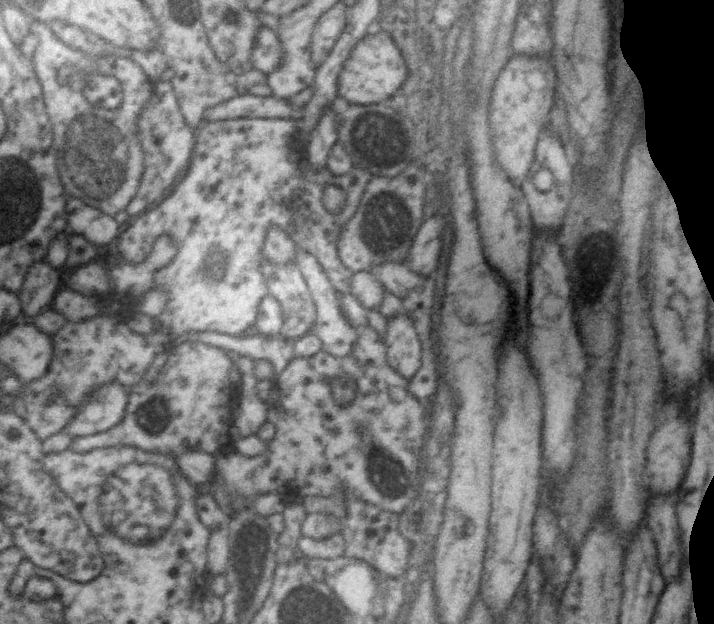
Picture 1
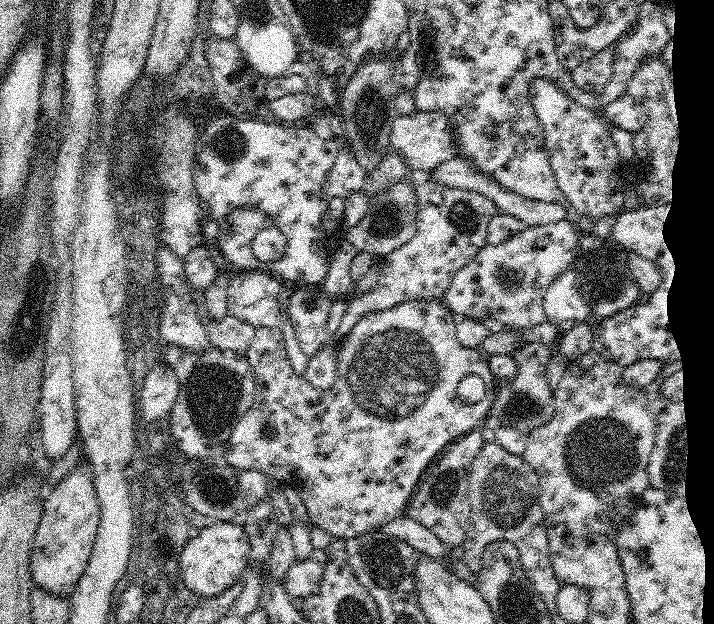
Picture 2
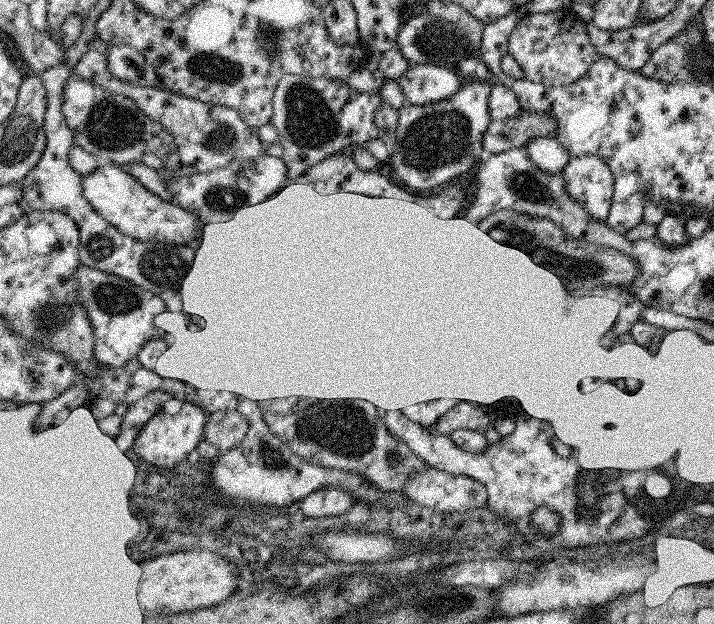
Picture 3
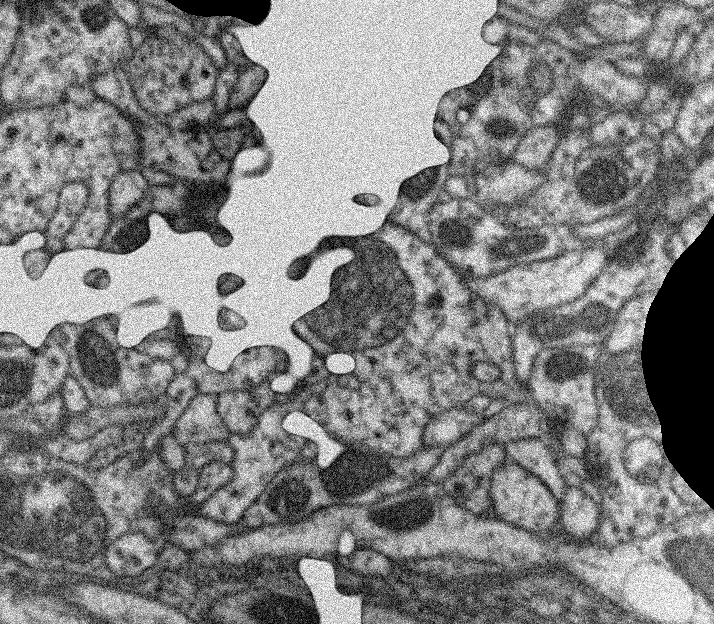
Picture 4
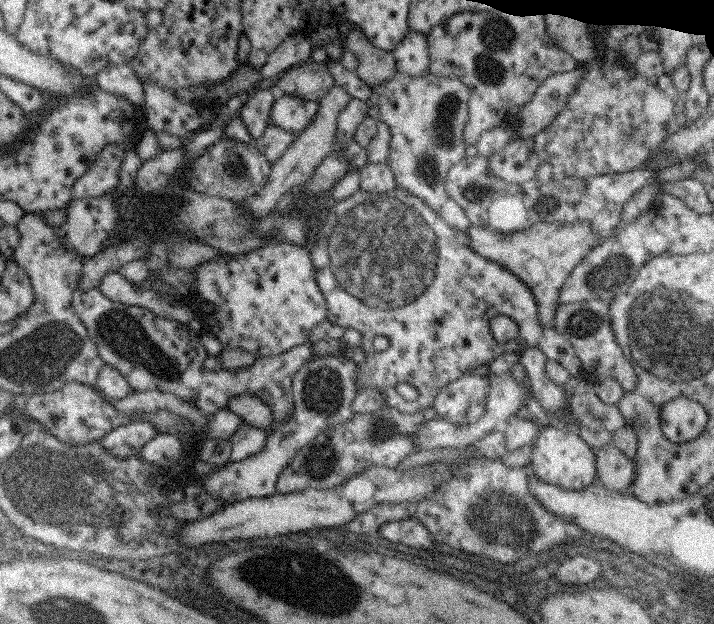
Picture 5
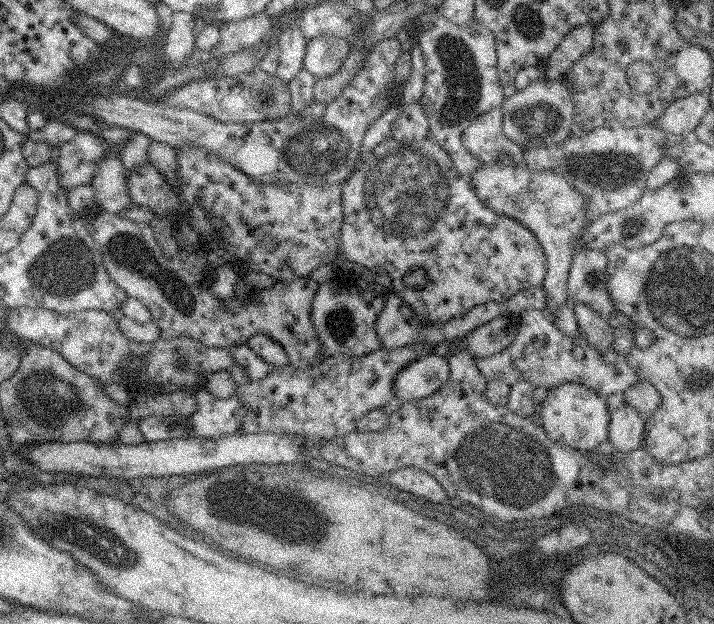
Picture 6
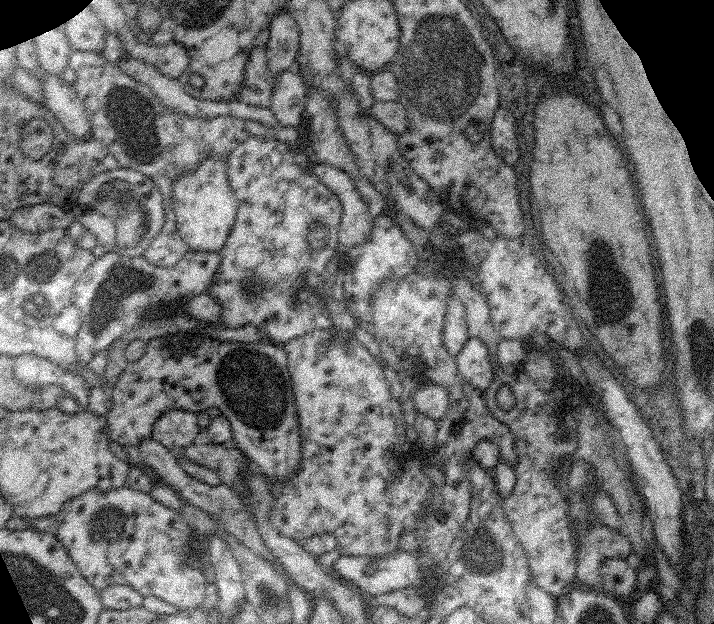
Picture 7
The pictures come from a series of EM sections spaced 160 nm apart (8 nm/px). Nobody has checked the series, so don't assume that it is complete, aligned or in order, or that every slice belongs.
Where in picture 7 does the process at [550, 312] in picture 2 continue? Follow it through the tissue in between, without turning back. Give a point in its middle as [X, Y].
[175, 429]

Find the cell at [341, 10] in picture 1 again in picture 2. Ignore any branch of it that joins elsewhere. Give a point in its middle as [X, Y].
[282, 556]

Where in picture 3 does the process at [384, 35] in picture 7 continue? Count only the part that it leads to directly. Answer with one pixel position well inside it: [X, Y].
[166, 438]

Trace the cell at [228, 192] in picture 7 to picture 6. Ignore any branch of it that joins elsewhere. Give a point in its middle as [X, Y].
[543, 201]

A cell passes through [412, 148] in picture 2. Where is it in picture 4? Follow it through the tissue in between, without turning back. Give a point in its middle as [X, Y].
[128, 188]

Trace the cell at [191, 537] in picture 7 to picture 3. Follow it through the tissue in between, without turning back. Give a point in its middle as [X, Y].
[552, 52]

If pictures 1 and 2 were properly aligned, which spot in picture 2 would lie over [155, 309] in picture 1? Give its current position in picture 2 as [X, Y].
[453, 331]

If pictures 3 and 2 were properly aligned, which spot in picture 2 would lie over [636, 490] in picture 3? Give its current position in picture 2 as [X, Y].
[146, 99]

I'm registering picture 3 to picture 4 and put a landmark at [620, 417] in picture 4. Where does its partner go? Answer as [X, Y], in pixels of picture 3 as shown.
[70, 350]

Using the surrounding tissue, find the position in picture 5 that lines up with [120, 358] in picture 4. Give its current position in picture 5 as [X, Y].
[145, 328]

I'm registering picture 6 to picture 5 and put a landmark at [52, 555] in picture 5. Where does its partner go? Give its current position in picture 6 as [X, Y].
[49, 471]

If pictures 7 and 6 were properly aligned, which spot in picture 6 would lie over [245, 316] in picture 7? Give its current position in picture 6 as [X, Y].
[391, 176]

